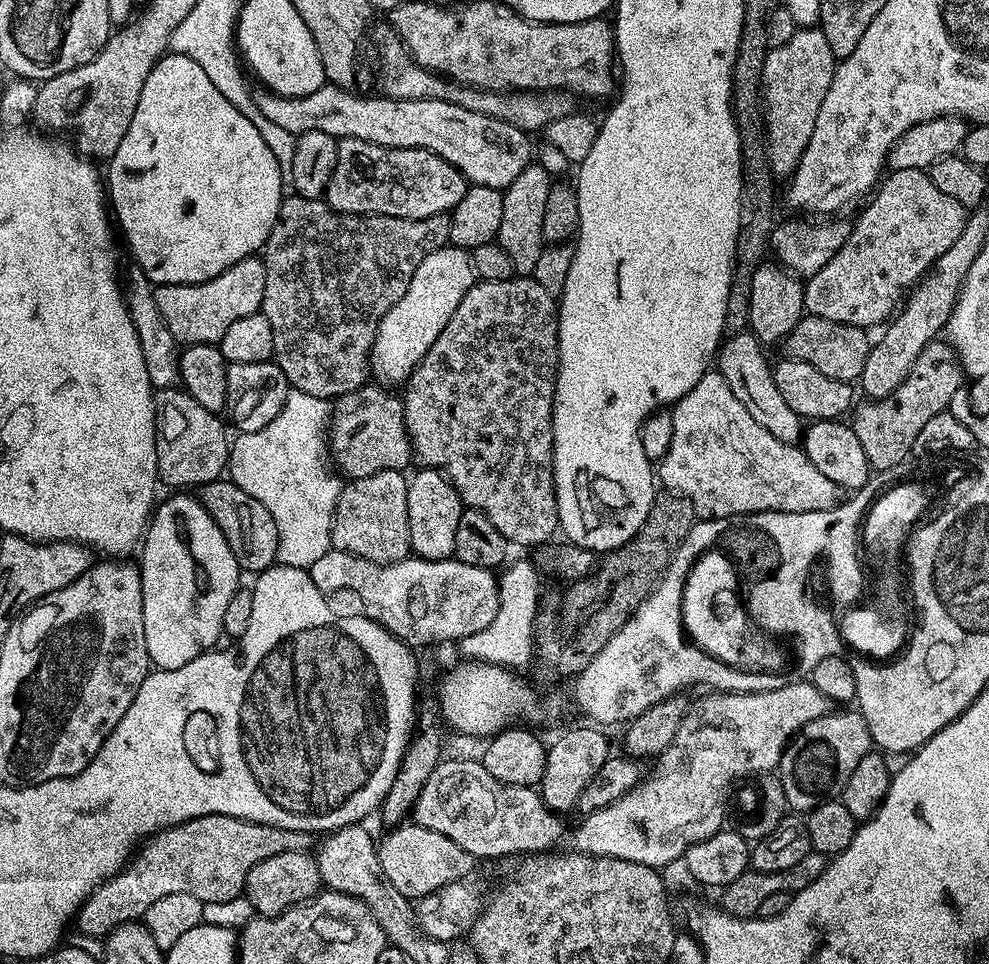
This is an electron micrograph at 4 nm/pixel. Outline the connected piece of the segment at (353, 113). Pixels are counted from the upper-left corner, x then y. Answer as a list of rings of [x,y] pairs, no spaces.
[[[325,82],[318,90],[305,96],[280,96],[271,90],[260,90],[254,99],[258,110],[262,110],[270,122],[282,126],[282,130],[290,130],[294,137],[310,134],[310,130],[322,130],[322,134],[335,136],[337,141],[358,138],[387,148],[430,150],[430,154],[446,158],[446,162],[460,171],[469,185],[506,189],[518,174],[522,174],[522,170],[533,163],[534,144],[532,148],[528,141],[531,140],[529,133],[505,120],[466,110],[449,100],[407,100],[383,94],[357,94],[357,91]]]

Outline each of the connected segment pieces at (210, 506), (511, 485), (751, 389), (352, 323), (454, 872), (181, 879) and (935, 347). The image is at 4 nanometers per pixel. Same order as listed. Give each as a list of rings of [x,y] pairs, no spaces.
[[[221,478],[203,485],[199,489],[198,499],[222,530],[240,569],[245,573],[259,574],[276,564],[278,526],[274,526],[274,517],[266,506],[262,506],[262,502],[258,502],[258,498],[250,498],[246,490],[227,478]]]
[[[517,274],[517,275],[515,275],[515,276],[513,276],[513,277],[512,277],[512,279],[510,279],[510,280],[503,280],[503,281],[502,281],[502,282],[490,282],[490,281],[489,281],[489,280],[482,280],[482,281],[479,281],[479,282],[476,282],[476,283],[473,283],[473,285],[472,285],[472,289],[470,289],[470,290],[469,290],[469,291],[468,291],[468,293],[466,293],[466,295],[465,295],[465,296],[464,296],[464,297],[463,297],[463,298],[462,298],[462,302],[458,302],[458,310],[454,310],[454,318],[450,318],[450,322],[446,322],[446,330],[442,330],[442,334],[438,334],[438,338],[434,338],[434,346],[430,346],[430,350],[426,350],[426,358],[422,358],[422,362],[418,362],[418,366],[417,366],[417,367],[416,367],[416,368],[415,368],[415,369],[414,369],[414,370],[413,370],[413,371],[412,371],[412,373],[411,373],[411,374],[410,374],[410,375],[409,375],[409,376],[408,376],[408,379],[407,379],[407,381],[406,381],[406,383],[405,383],[405,384],[404,384],[404,385],[403,385],[403,388],[402,388],[402,399],[403,399],[403,402],[404,402],[404,425],[405,425],[405,426],[406,426],[406,430],[407,430],[407,431],[408,431],[408,441],[409,441],[409,442],[411,442],[411,444],[412,444],[412,460],[413,460],[413,461],[415,461],[415,463],[416,463],[416,464],[417,464],[417,465],[419,465],[419,467],[422,467],[422,468],[437,468],[437,469],[438,469],[438,471],[440,471],[440,473],[442,473],[442,475],[443,475],[443,476],[444,476],[444,477],[446,477],[446,479],[448,479],[448,480],[449,480],[449,482],[451,482],[451,483],[452,483],[452,485],[453,485],[453,486],[454,486],[454,490],[458,490],[458,494],[459,494],[459,495],[460,495],[460,501],[461,501],[461,502],[462,502],[462,503],[463,503],[463,504],[464,504],[464,506],[465,506],[465,508],[473,508],[473,509],[474,509],[474,510],[478,510],[478,511],[479,511],[479,512],[481,512],[481,513],[482,513],[482,514],[486,514],[486,518],[490,518],[490,522],[494,522],[494,526],[495,526],[495,527],[496,527],[496,528],[497,528],[497,529],[498,529],[498,534],[502,534],[502,535],[503,535],[503,536],[504,536],[504,537],[506,537],[506,539],[508,539],[508,542],[509,542],[509,545],[512,545],[512,546],[516,546],[516,544],[521,544],[521,546],[522,546],[522,547],[524,547],[524,548],[533,548],[533,550],[536,550],[536,549],[539,549],[539,548],[540,548],[540,547],[541,547],[541,546],[543,546],[543,545],[545,545],[545,544],[547,544],[547,543],[549,543],[549,541],[551,541],[551,540],[552,540],[552,539],[553,539],[553,537],[552,537],[552,535],[554,535],[554,534],[555,534],[555,535],[557,535],[557,532],[558,532],[558,529],[559,529],[559,527],[560,527],[560,519],[559,519],[559,518],[558,518],[558,506],[557,506],[557,505],[556,505],[556,491],[555,491],[555,490],[554,490],[554,466],[553,466],[553,465],[552,465],[552,407],[553,407],[553,406],[554,406],[554,390],[555,390],[555,389],[556,389],[556,371],[557,371],[557,370],[558,370],[558,358],[559,358],[559,357],[560,357],[560,355],[559,355],[559,354],[558,354],[558,318],[559,318],[559,317],[560,317],[560,313],[559,313],[559,311],[558,311],[558,300],[557,300],[557,297],[556,297],[556,296],[555,296],[555,295],[553,295],[553,293],[552,293],[552,296],[551,296],[551,294],[550,294],[550,293],[548,293],[548,292],[547,292],[547,290],[546,290],[546,289],[544,289],[544,288],[543,288],[543,286],[542,286],[542,285],[540,285],[540,284],[539,284],[539,282],[538,282],[538,281],[536,281],[536,280],[532,280],[532,279],[536,279],[536,278],[529,278],[529,277],[528,277],[528,276],[527,276],[527,275],[524,275],[524,274]]]
[[[751,331],[731,333],[718,349],[718,371],[722,378],[726,378],[726,386],[734,390],[734,398],[746,406],[746,414],[750,414],[750,418],[754,418],[762,430],[770,430],[778,442],[796,444],[802,436],[802,418],[794,414],[794,410],[786,406],[782,394],[778,394],[778,386],[772,381],[773,365],[770,360],[768,364],[763,351],[765,349]]]
[[[295,194],[285,195],[280,201],[278,218],[268,235],[268,241],[262,249],[262,259],[266,266],[266,294],[262,298],[262,311],[274,330],[274,362],[286,374],[289,385],[295,391],[314,394],[314,398],[322,398],[326,402],[335,401],[341,396],[350,394],[354,390],[363,388],[370,376],[370,353],[374,346],[374,338],[378,334],[380,319],[406,294],[410,286],[410,278],[414,278],[414,270],[426,258],[426,254],[434,254],[434,250],[445,247],[449,243],[450,215],[447,212],[434,214],[430,218],[394,218],[393,216],[355,216],[345,212],[336,212],[323,199],[302,198]]]
[[[405,822],[393,827],[378,844],[382,871],[390,883],[398,889],[398,894],[407,896],[415,902],[420,897],[436,892],[455,880],[465,879],[474,864],[474,857],[458,846],[458,842],[450,842],[444,834],[436,830],[426,830],[415,822]]]
[[[199,816],[184,824],[175,824],[173,828],[162,830],[143,841],[118,875],[110,877],[102,886],[92,891],[78,913],[79,931],[86,936],[106,938],[125,924],[139,921],[146,910],[150,910],[150,906],[154,906],[158,898],[166,898],[166,894],[194,894],[194,898],[204,904],[230,902],[242,896],[246,874],[250,874],[250,870],[254,870],[258,862],[266,862],[266,858],[274,858],[274,854],[312,852],[317,844],[317,837],[311,832],[286,830],[269,824],[239,820],[233,816]]]
[[[937,338],[928,343],[922,354],[918,354],[908,377],[888,397],[869,399],[860,409],[857,407],[851,413],[850,423],[854,434],[858,434],[858,442],[862,442],[871,471],[899,469],[905,463],[903,460],[912,456],[914,438],[918,438],[922,426],[926,426],[934,414],[948,410],[950,398],[954,398],[965,380],[952,345],[947,339]]]

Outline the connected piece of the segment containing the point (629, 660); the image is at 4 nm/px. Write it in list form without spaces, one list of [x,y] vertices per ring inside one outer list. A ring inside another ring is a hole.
[[[695,535],[687,536],[684,539],[683,544],[680,545],[680,548],[672,556],[672,561],[668,563],[668,571],[664,573],[660,578],[660,583],[652,589],[652,592],[643,600],[639,606],[636,607],[635,612],[632,613],[630,617],[620,629],[614,634],[614,638],[610,638],[610,642],[606,642],[606,646],[603,650],[594,658],[594,662],[590,662],[590,667],[594,668],[594,674],[598,678],[598,684],[602,686],[602,696],[606,702],[610,702],[614,708],[618,708],[618,718],[621,722],[627,722],[633,720],[638,714],[642,714],[642,710],[646,710],[650,706],[654,706],[658,702],[662,702],[667,696],[679,693],[681,690],[684,690],[684,687],[687,684],[716,684],[712,686],[720,686],[724,680],[725,669],[721,667],[718,661],[704,652],[703,649],[697,647],[696,644],[689,639],[684,630],[683,618],[681,616],[681,608],[683,606],[683,586],[686,582],[688,571],[691,570],[693,560],[698,555],[698,548],[696,548],[696,539]]]

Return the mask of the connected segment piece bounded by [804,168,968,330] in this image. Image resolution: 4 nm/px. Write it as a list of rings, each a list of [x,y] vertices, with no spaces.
[[[923,168],[889,171],[864,206],[856,224],[854,220],[848,237],[842,242],[842,250],[838,250],[838,254],[818,270],[818,274],[807,277],[804,310],[809,316],[830,318],[830,322],[872,330],[875,324],[883,325],[897,311],[909,289],[927,273],[939,256],[954,246],[958,234],[962,234],[962,226],[966,226],[968,212],[962,202],[942,194]]]

